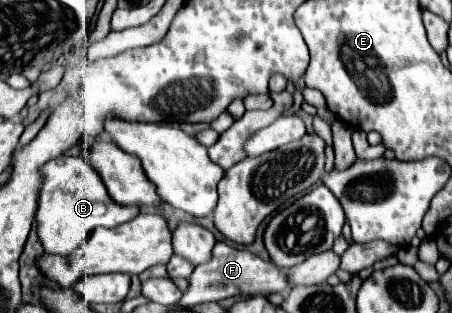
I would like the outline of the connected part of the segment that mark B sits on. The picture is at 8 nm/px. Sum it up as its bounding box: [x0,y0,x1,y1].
[36,156,140,256]

